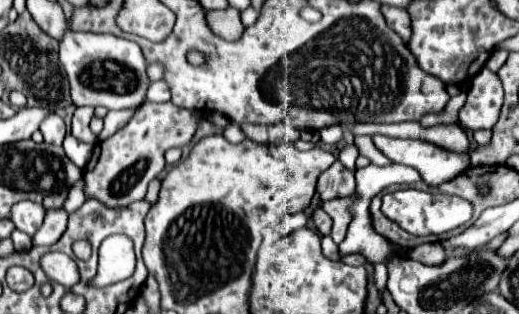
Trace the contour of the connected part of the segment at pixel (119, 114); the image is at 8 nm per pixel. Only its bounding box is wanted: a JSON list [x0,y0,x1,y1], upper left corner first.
[98,109,134,141]

